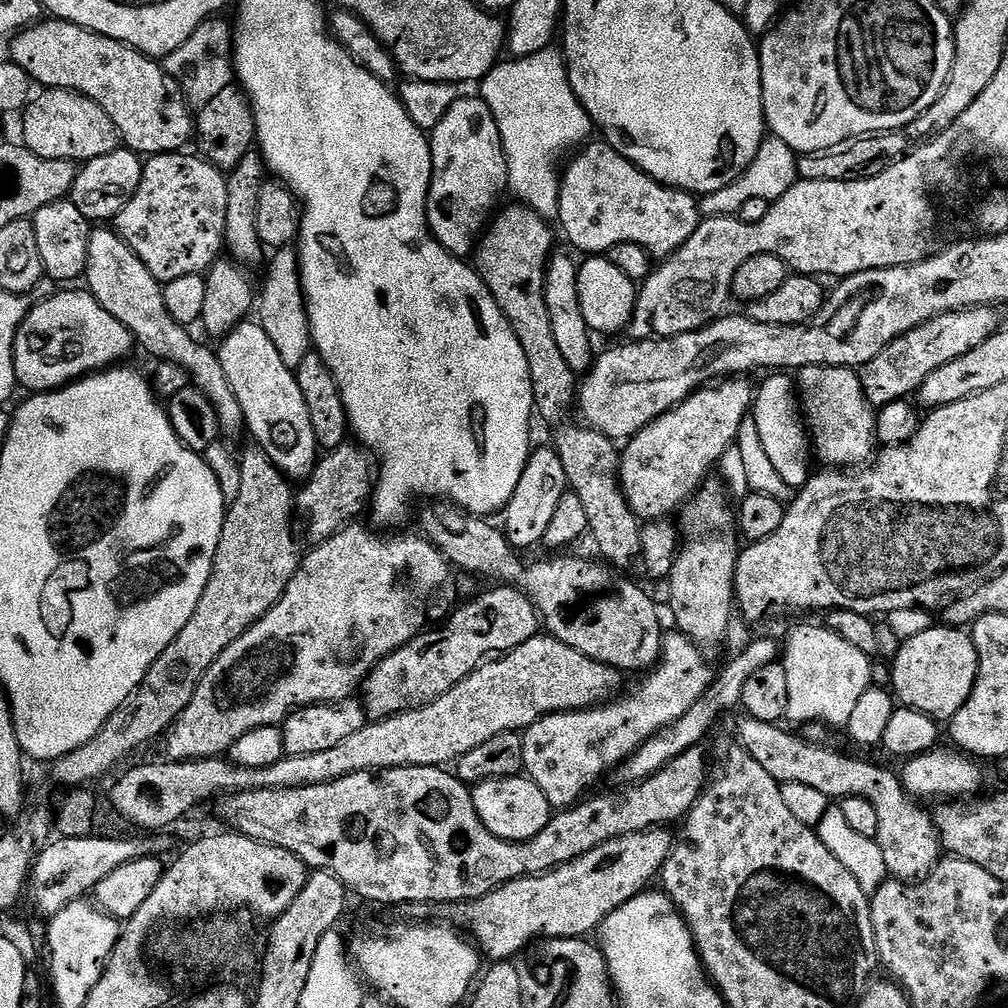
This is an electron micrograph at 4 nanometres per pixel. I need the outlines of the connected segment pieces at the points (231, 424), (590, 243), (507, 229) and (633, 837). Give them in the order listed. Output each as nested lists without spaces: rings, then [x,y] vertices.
[[[108,226],[97,228],[100,229],[97,232],[95,229],[88,237],[87,291],[132,331],[139,347],[141,344],[150,355],[157,356],[157,361],[180,364],[188,369],[191,383],[212,397],[225,433],[245,431],[244,411],[242,406],[238,406],[238,398],[226,378],[226,370],[222,370],[219,355],[213,349],[211,352],[206,345],[199,344],[188,333],[191,331],[181,321],[175,320],[168,309],[169,297],[161,281],[156,280],[119,231],[112,229],[111,232]]]
[[[592,143],[583,145],[584,153],[577,160],[567,161],[560,182],[558,222],[569,242],[583,254],[608,254],[622,242],[638,242],[656,258],[675,254],[700,225],[697,197],[660,184],[626,159],[615,144]]]
[[[515,202],[509,208],[501,207],[495,213],[494,219],[487,225],[486,231],[478,241],[474,252],[474,264],[486,286],[494,294],[494,298],[504,309],[504,316],[512,323],[516,337],[522,342],[528,365],[532,371],[532,382],[536,394],[535,407],[552,424],[560,424],[568,416],[568,407],[575,405],[578,400],[578,376],[562,356],[558,342],[554,340],[554,326],[550,320],[550,310],[547,298],[544,296],[544,276],[548,270],[548,262],[554,255],[552,248],[552,228],[547,219],[533,208],[523,203]]]
[[[659,827],[626,834],[622,838],[602,842],[602,846],[590,850],[590,854],[582,854],[582,858],[540,876],[523,876],[520,880],[503,884],[481,900],[455,905],[455,923],[472,924],[471,935],[494,962],[516,958],[512,956],[518,955],[543,932],[545,937],[557,940],[591,937],[607,916],[639,896],[655,876],[657,879],[661,875],[674,847],[674,839],[668,832],[671,831]]]

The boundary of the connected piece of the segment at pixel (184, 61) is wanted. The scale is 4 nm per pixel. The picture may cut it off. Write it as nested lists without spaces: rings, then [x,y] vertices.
[[[213,18],[204,21],[168,56],[163,57],[162,67],[175,83],[180,85],[185,97],[193,105],[203,106],[215,98],[221,90],[233,87],[234,84],[234,28],[224,18]]]

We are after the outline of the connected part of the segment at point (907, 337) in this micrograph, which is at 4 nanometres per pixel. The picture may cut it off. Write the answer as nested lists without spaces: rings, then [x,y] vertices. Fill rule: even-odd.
[[[992,306],[982,308],[964,308],[960,312],[947,312],[906,334],[902,334],[878,358],[874,358],[862,369],[864,391],[868,393],[873,405],[883,406],[891,400],[903,400],[919,393],[922,382],[938,366],[954,362],[962,354],[982,346],[998,330],[996,324],[997,309]]]

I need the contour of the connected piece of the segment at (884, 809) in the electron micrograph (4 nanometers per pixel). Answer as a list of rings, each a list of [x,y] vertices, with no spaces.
[[[755,718],[745,719],[743,747],[781,786],[810,786],[833,801],[842,802],[851,796],[866,798],[878,810],[875,841],[885,854],[885,862],[893,877],[908,882],[922,881],[931,876],[942,859],[942,841],[931,811],[919,808],[917,801],[904,789],[903,779],[880,764],[855,760],[844,752],[835,752],[824,744],[813,744],[800,736],[784,736],[779,723],[767,724]]]

